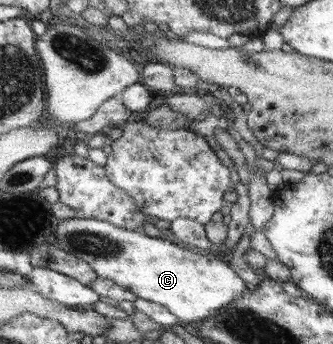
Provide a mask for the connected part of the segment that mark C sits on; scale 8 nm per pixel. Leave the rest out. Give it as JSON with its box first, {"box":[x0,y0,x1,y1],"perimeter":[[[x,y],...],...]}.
{"box":[54,216,251,325],"perimeter":[[[81,216],[62,220],[57,225],[54,235],[58,247],[89,263],[99,278],[114,281],[126,290],[132,291],[138,298],[165,305],[179,317],[183,325],[201,322],[221,312],[225,305],[232,304],[251,289],[251,286],[234,271],[227,258],[218,260],[212,256],[202,256],[164,238],[150,237],[138,230],[124,229],[106,221]]]}

